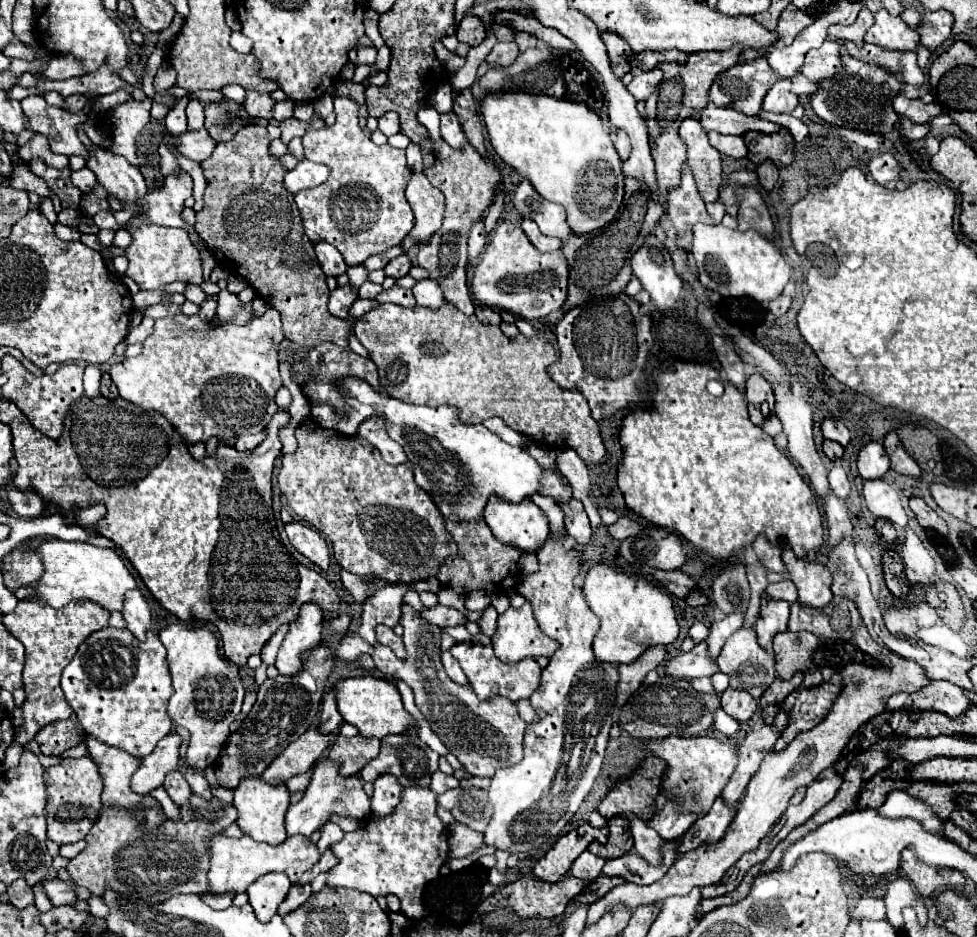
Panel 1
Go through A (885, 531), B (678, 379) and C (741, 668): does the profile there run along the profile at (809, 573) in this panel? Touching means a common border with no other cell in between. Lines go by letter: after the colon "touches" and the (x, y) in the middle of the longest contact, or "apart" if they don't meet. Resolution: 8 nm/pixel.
A: apart
B: touches (793, 551)
C: apart

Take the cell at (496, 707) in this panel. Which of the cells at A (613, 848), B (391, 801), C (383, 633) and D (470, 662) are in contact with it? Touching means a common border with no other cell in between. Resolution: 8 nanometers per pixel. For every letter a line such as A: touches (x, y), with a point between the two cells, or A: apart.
A: apart
B: apart
C: touches (394, 652)
D: touches (491, 699)

